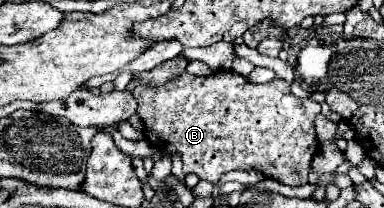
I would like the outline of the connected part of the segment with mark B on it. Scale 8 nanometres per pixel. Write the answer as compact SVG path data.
M215 71L207 77L183 73L163 87L135 87L133 97L139 103L137 115L145 125L145 139L163 153L181 153L183 173L195 173L199 179L217 183L221 175L233 169L255 169L289 187L307 185L311 159L319 149L313 121L321 113L321 105L311 97L295 97L283 79L255 85L233 71Z

